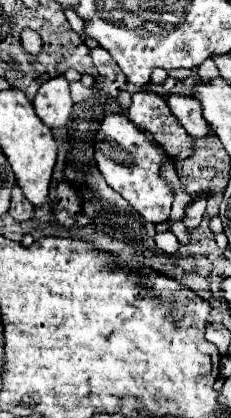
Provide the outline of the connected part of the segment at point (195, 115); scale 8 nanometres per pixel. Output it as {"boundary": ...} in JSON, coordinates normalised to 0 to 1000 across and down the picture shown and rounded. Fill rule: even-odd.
{"boundary":[[[723,225],[714,239],[723,239],[749,278],[818,316],[818,325],[887,325],[896,321],[896,292],[870,278],[870,249],[853,249],[853,239],[835,239],[835,230]]]}

